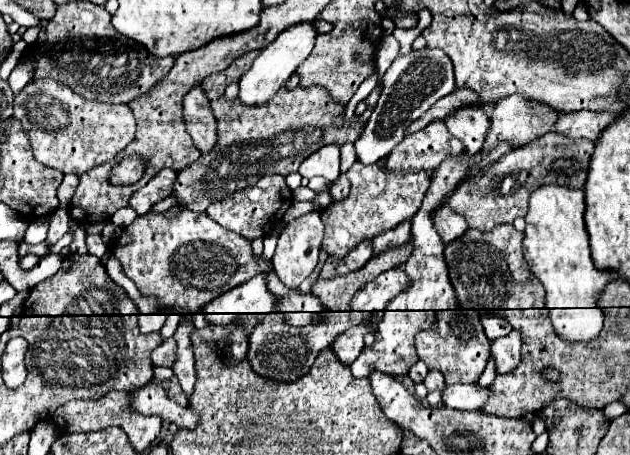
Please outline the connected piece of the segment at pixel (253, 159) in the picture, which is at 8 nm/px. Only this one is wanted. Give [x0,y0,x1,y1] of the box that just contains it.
[173,88,363,212]

